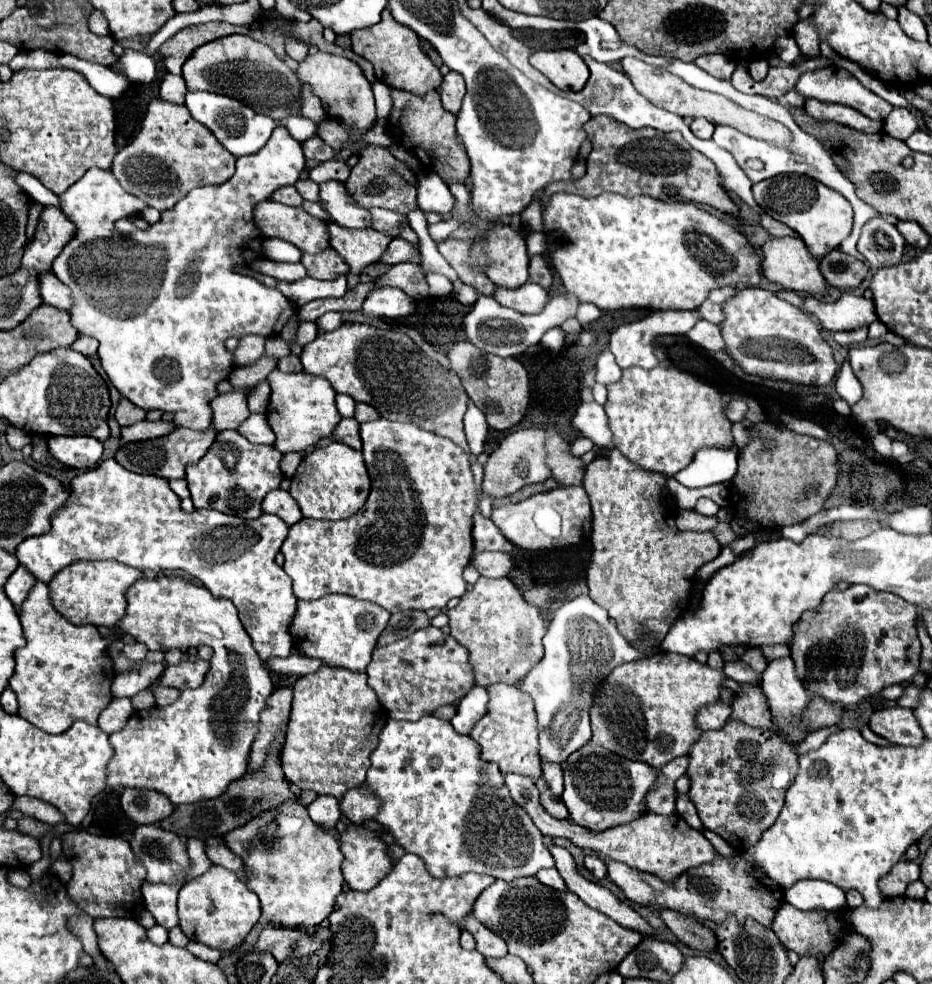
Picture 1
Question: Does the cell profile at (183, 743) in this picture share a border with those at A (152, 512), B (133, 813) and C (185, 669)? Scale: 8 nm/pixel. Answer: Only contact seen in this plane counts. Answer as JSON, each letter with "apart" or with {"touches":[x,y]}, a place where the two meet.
{"A":{"touches":[238,616]},"B":{"touches":[154,790]},"C":{"touches":[201,682]}}

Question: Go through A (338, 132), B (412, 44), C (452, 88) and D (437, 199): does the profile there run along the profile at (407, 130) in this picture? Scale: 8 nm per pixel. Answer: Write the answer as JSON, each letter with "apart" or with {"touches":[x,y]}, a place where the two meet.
{"A":"apart","B":{"touches":[413,93]},"C":{"touches":[443,106]},"D":{"touches":[438,174]}}

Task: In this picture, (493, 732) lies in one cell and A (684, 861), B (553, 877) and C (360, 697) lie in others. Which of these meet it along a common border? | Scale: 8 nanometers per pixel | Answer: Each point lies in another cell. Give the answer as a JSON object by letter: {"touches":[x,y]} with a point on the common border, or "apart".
{"A":{"touches":[520,773]},"B":"apart","C":"apart"}

